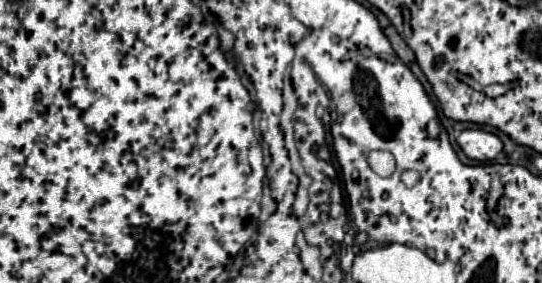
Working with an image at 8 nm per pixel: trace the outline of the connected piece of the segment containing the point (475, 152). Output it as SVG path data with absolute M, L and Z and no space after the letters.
M466 129L456 141L468 159L482 163L492 161L502 151L502 141L494 133L486 133L482 129Z

